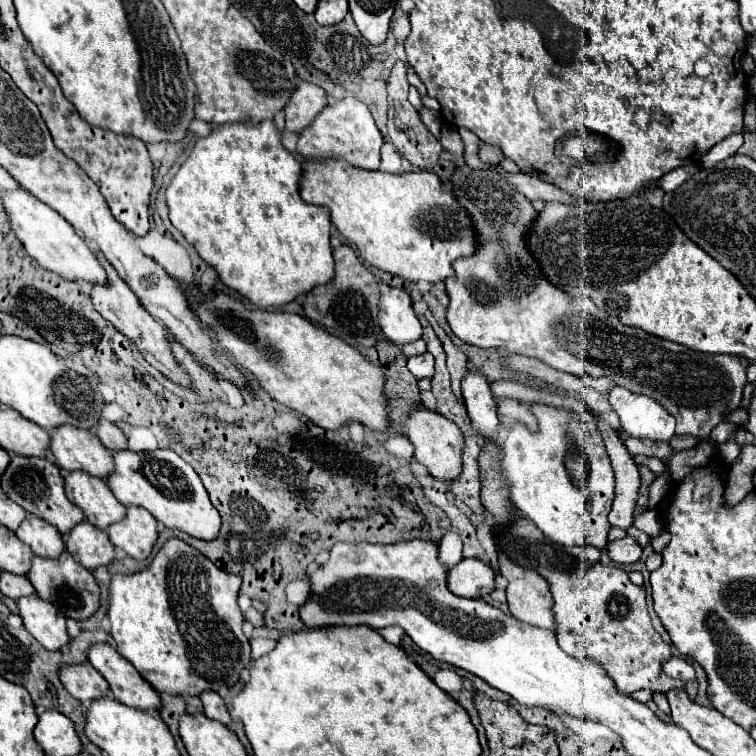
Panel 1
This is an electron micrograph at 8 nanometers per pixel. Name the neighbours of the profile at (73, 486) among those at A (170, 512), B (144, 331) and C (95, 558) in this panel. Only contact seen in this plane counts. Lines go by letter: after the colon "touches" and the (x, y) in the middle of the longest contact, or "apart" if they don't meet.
A: touches (114, 495)
B: apart
C: touches (95, 525)

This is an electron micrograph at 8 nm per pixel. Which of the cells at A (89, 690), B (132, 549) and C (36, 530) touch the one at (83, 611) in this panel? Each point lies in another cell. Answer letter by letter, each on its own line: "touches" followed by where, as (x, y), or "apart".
A: apart
B: apart
C: touches (49, 557)

